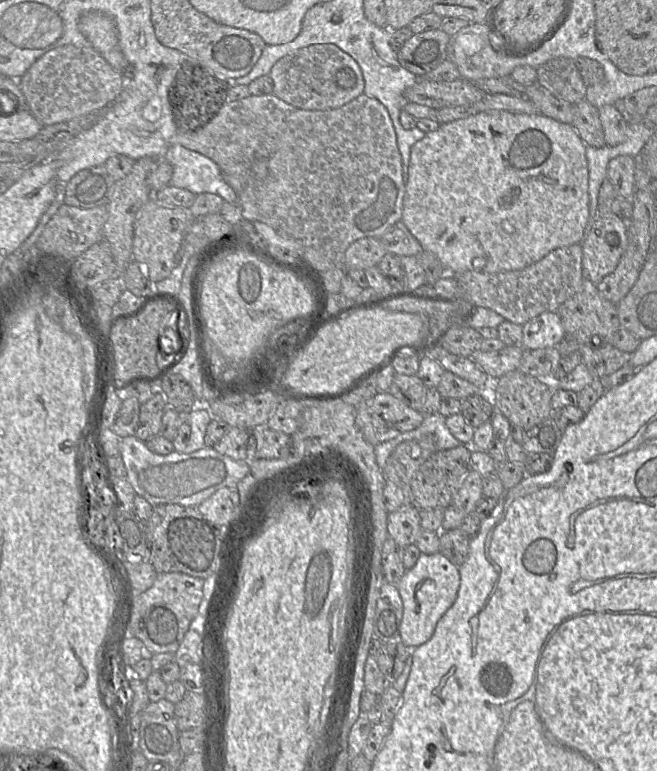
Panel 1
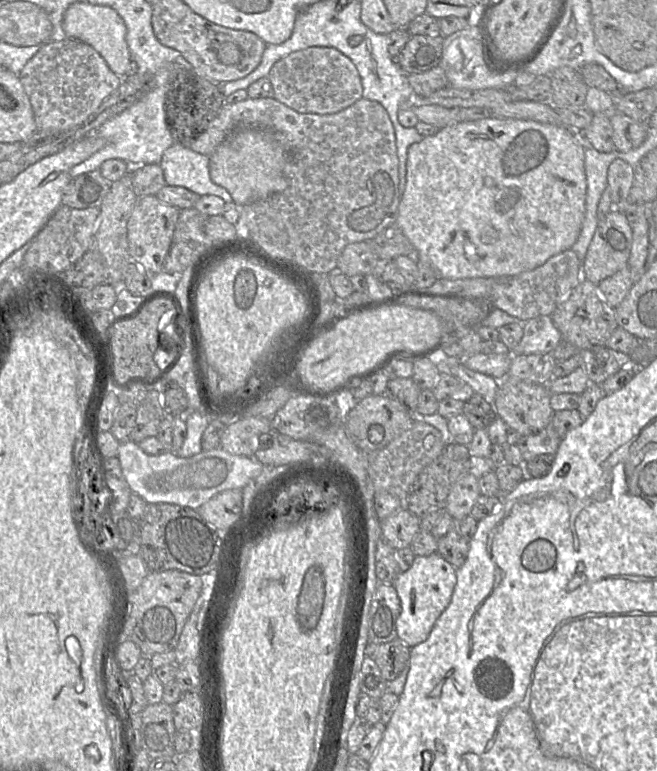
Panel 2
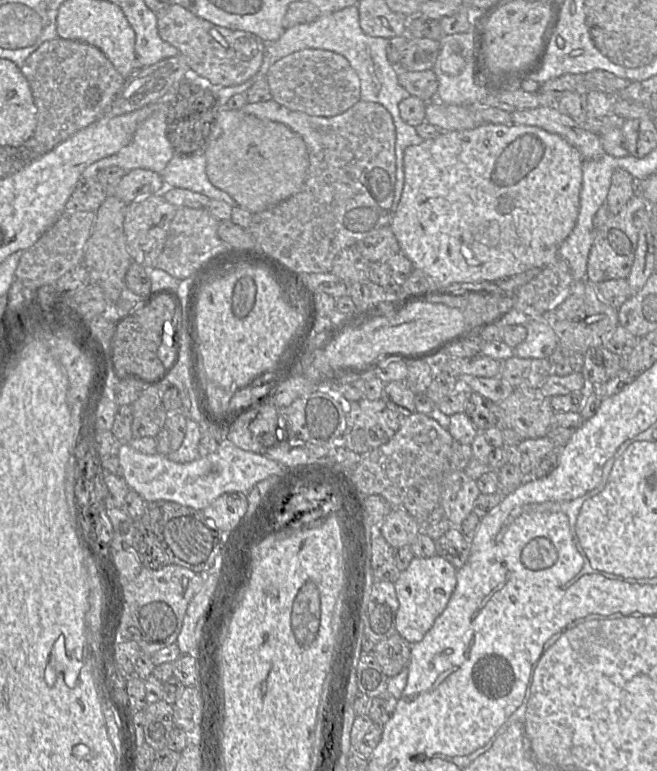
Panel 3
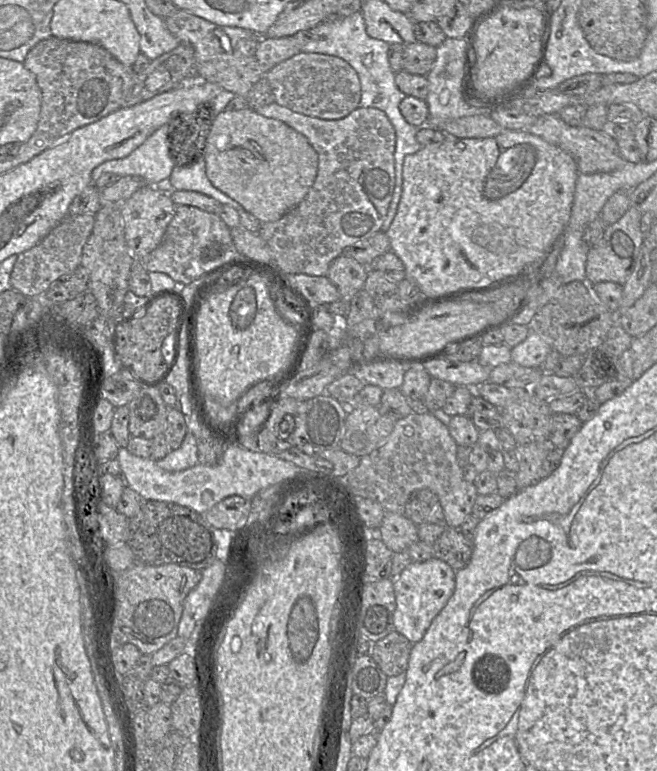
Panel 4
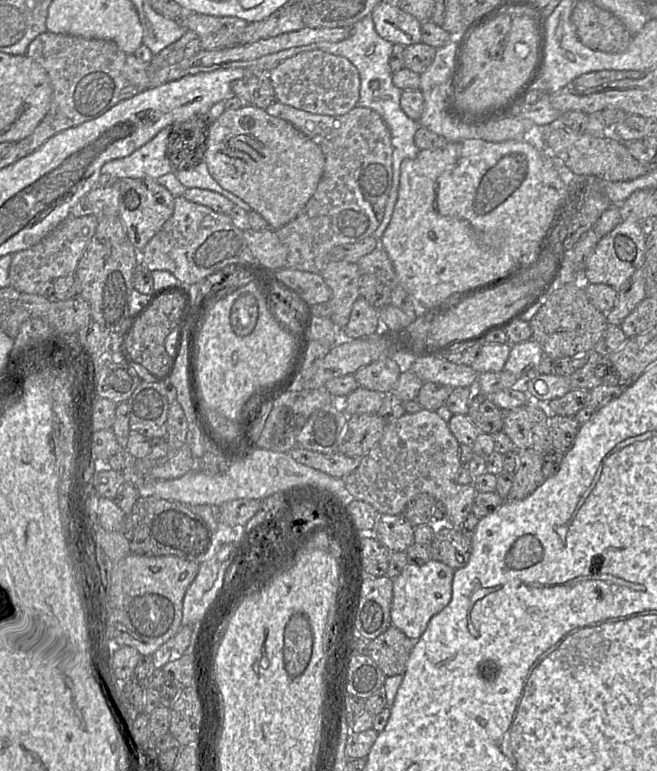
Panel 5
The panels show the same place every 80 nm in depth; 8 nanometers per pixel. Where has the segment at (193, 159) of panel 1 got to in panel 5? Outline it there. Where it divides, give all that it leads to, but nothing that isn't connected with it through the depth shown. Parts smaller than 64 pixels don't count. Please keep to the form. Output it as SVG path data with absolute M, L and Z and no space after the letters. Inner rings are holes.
M202 161L200 164L189 170L174 171L177 179L186 188L200 188L211 190L221 194L236 206L242 208L244 211L254 211L247 203L232 194L231 192L223 189L210 175L207 164Z

